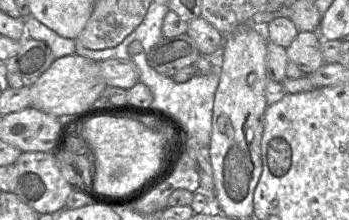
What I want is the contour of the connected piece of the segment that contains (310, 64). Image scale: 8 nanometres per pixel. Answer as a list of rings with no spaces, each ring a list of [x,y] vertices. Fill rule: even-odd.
[[[299,32],[286,48],[288,61],[294,62],[304,74],[309,74],[324,64],[321,37],[317,32]]]

